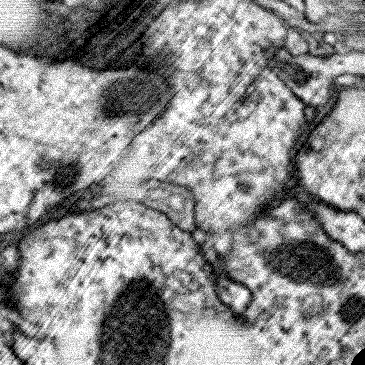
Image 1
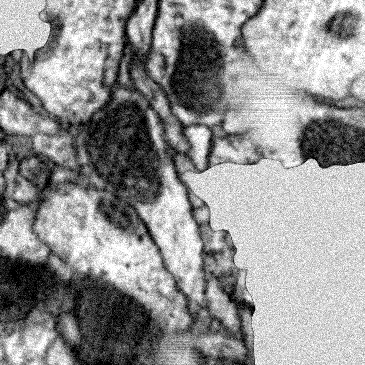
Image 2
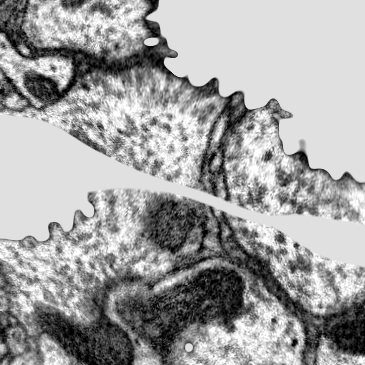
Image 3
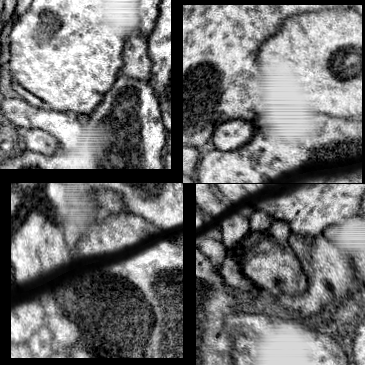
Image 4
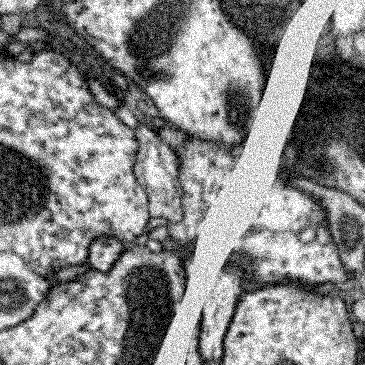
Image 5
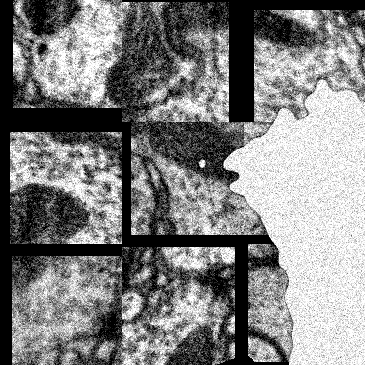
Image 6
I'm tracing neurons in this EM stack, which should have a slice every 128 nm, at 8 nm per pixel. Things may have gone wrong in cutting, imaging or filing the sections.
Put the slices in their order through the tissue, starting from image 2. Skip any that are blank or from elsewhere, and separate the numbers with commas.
2, 4, 5, 1, 3, 6

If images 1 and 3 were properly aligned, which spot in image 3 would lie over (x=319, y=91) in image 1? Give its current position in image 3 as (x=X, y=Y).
(x=48, y=72)

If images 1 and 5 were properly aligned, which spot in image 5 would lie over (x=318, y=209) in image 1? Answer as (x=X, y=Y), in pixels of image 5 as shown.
(x=213, y=319)

